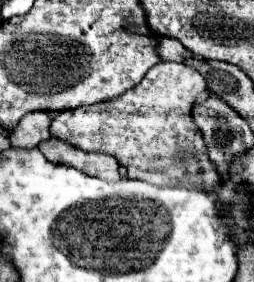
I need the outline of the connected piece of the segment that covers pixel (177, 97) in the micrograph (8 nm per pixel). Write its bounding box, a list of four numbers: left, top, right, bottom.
[50,62,220,192]

